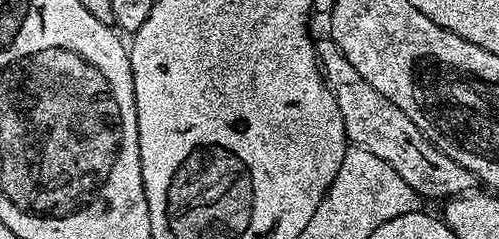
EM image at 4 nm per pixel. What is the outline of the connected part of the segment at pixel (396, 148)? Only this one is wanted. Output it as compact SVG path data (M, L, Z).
M319 39L316 51L318 67L322 69L330 93L336 98L336 106L340 106L346 139L353 147L368 150L376 154L376 158L384 158L384 162L388 162L388 166L392 166L392 170L396 170L396 174L400 174L400 178L404 178L404 182L408 182L408 186L412 186L412 190L416 190L419 197L425 199L427 196L430 200L445 202L451 196L464 196L475 187L476 177L464 170L460 162L452 162L444 150L428 142L420 126L416 126L416 122L412 122L412 118L408 118L400 106L388 102L380 90L371 86L359 74L356 66L344 58L344 50L340 50L334 40Z

